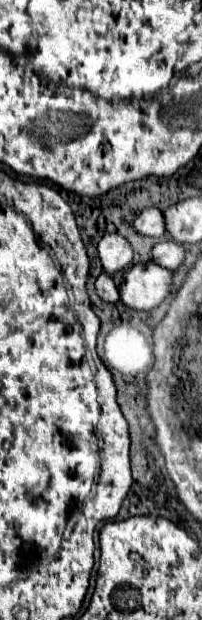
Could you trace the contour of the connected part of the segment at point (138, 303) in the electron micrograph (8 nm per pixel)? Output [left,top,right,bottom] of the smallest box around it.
[118,262,172,310]

